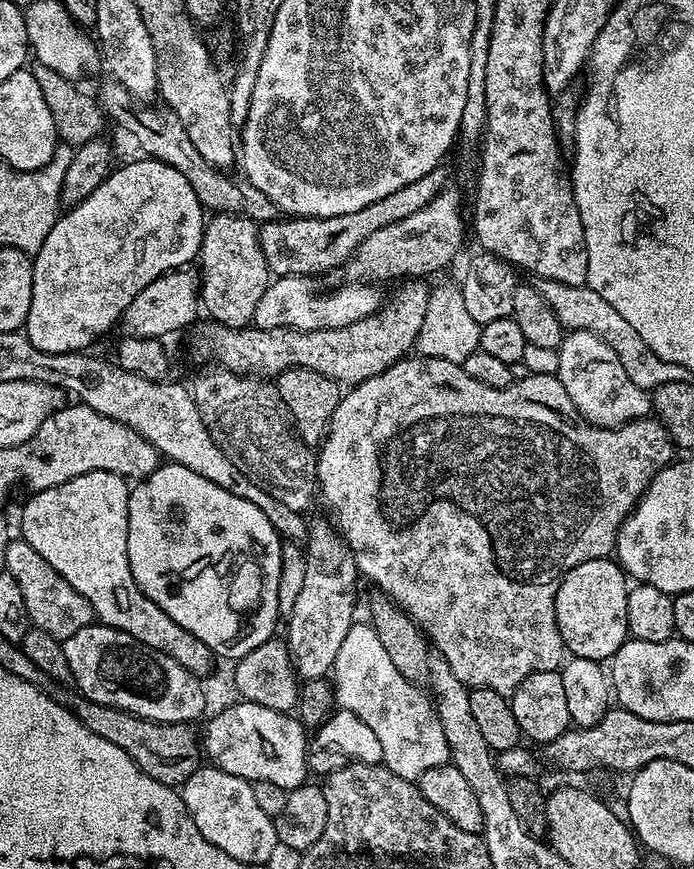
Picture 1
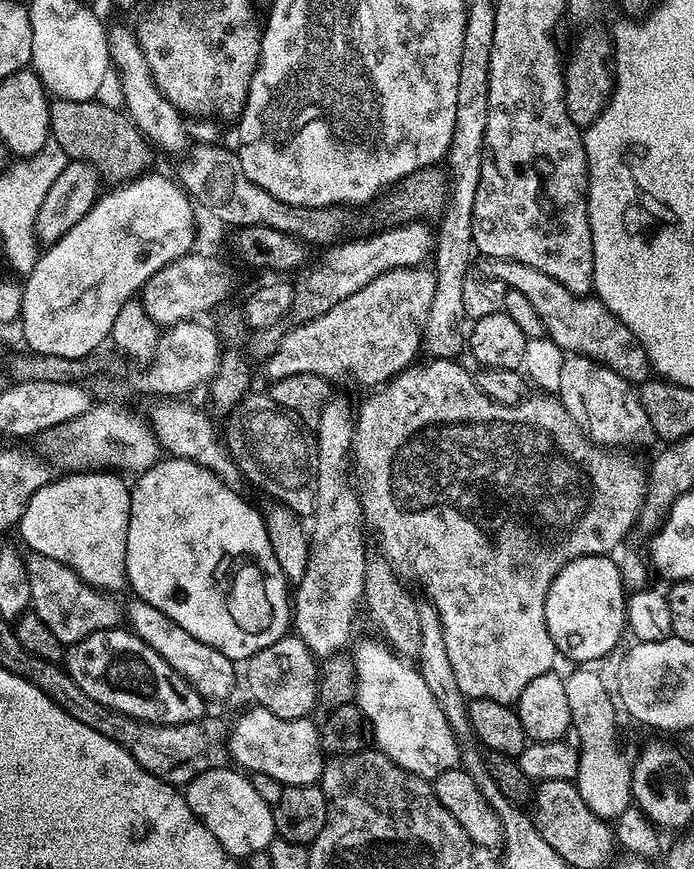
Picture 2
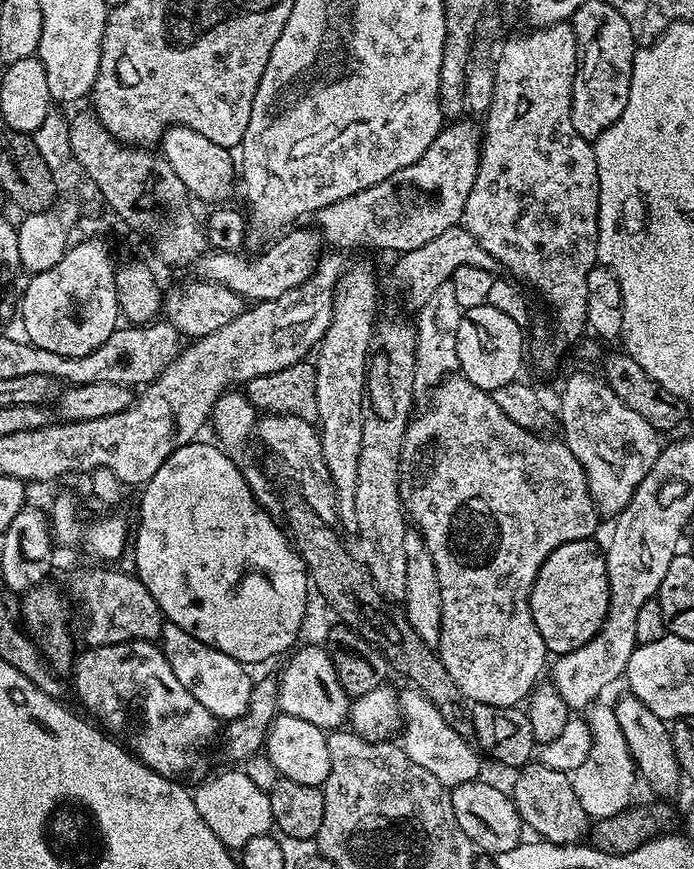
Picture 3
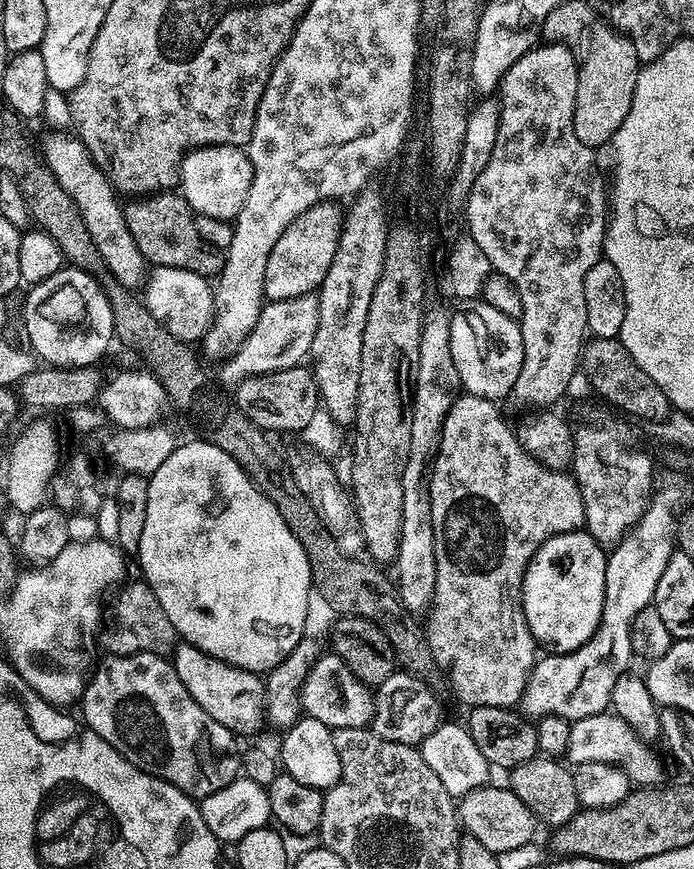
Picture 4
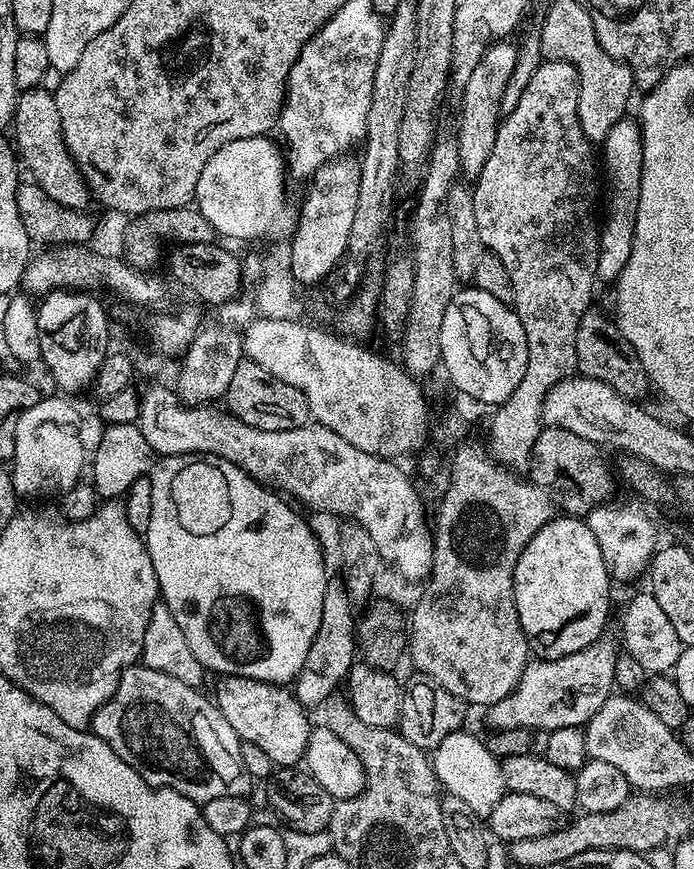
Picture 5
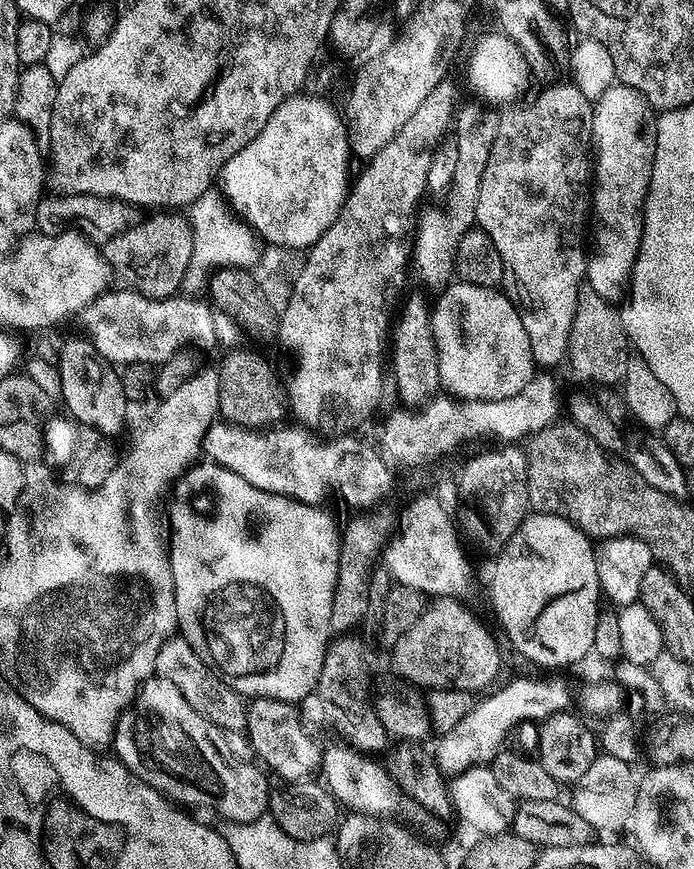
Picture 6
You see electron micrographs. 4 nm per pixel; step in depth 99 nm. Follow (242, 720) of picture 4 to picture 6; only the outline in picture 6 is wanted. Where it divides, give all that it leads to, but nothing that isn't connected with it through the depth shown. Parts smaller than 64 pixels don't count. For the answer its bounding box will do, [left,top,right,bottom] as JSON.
[246,696,322,782]

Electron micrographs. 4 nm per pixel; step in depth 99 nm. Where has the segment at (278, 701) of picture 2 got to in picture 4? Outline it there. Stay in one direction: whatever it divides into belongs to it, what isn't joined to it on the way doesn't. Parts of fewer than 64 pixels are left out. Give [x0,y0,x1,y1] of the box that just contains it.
[300,654,376,730]

